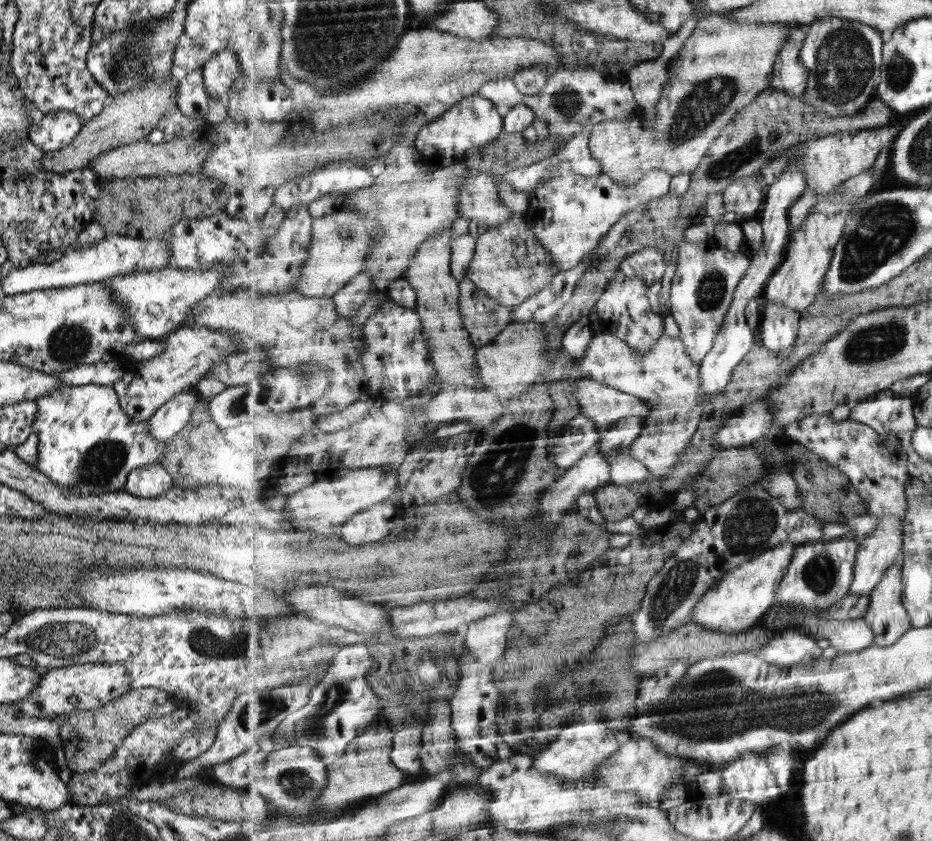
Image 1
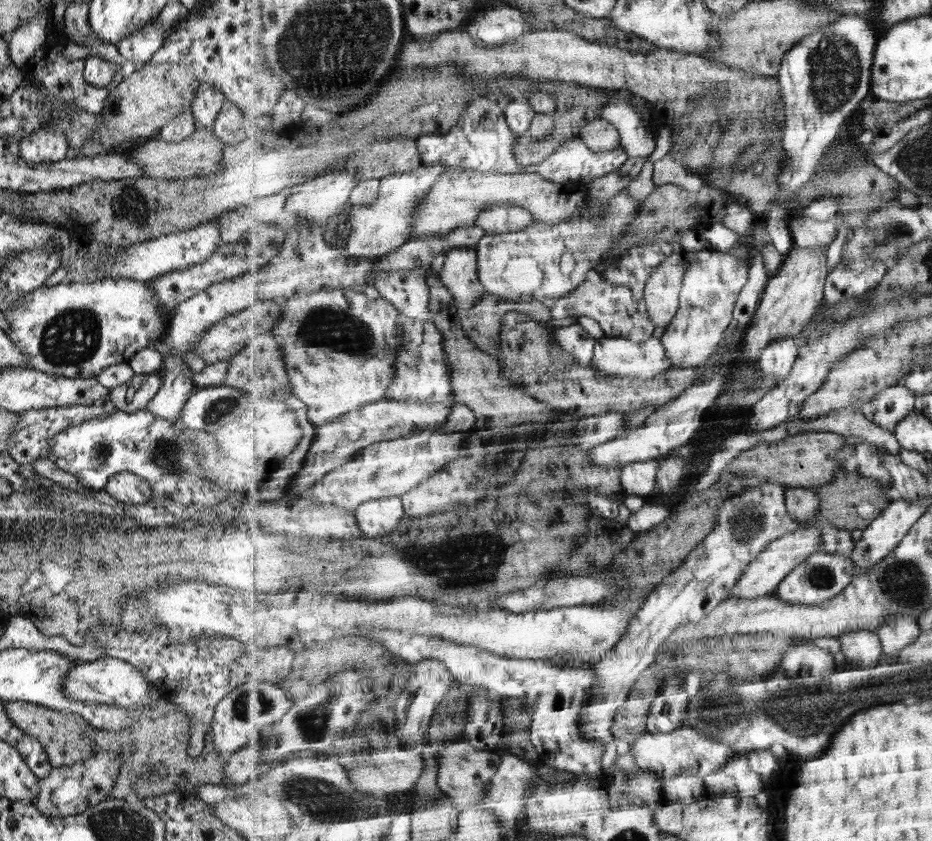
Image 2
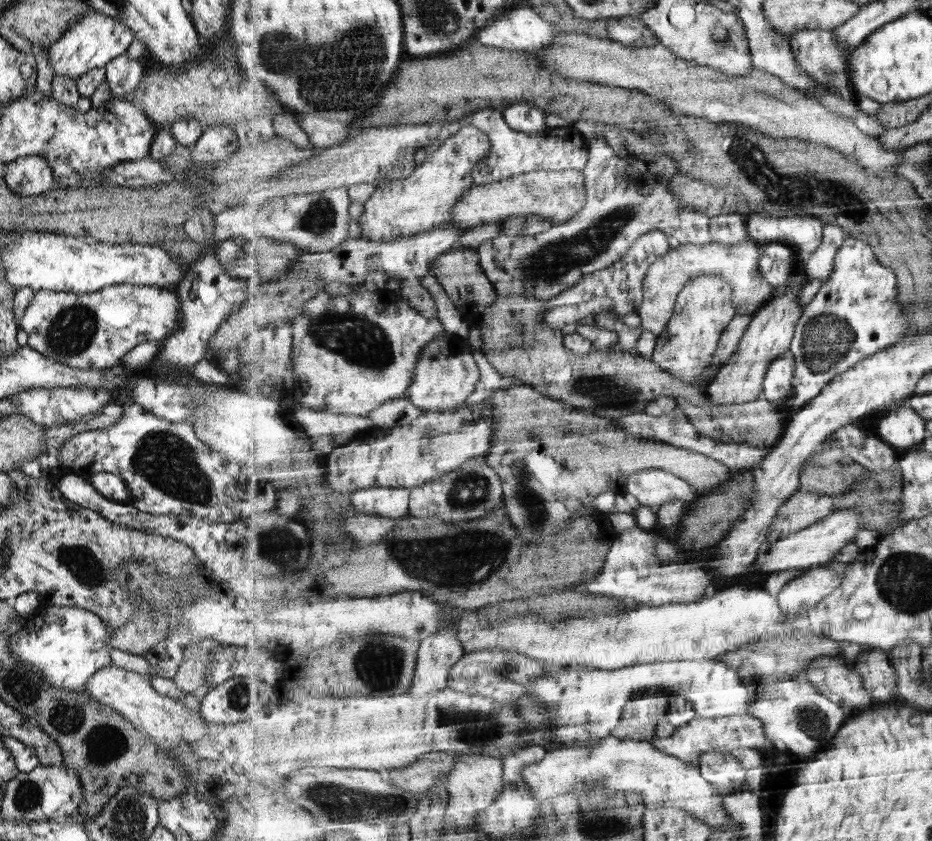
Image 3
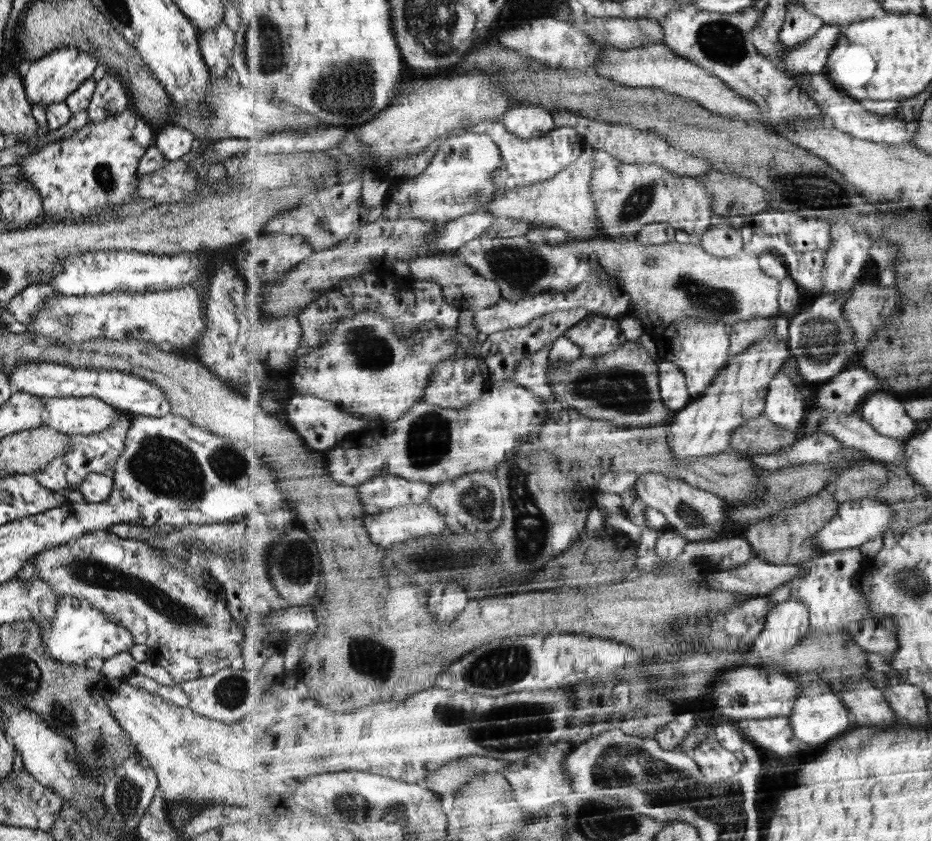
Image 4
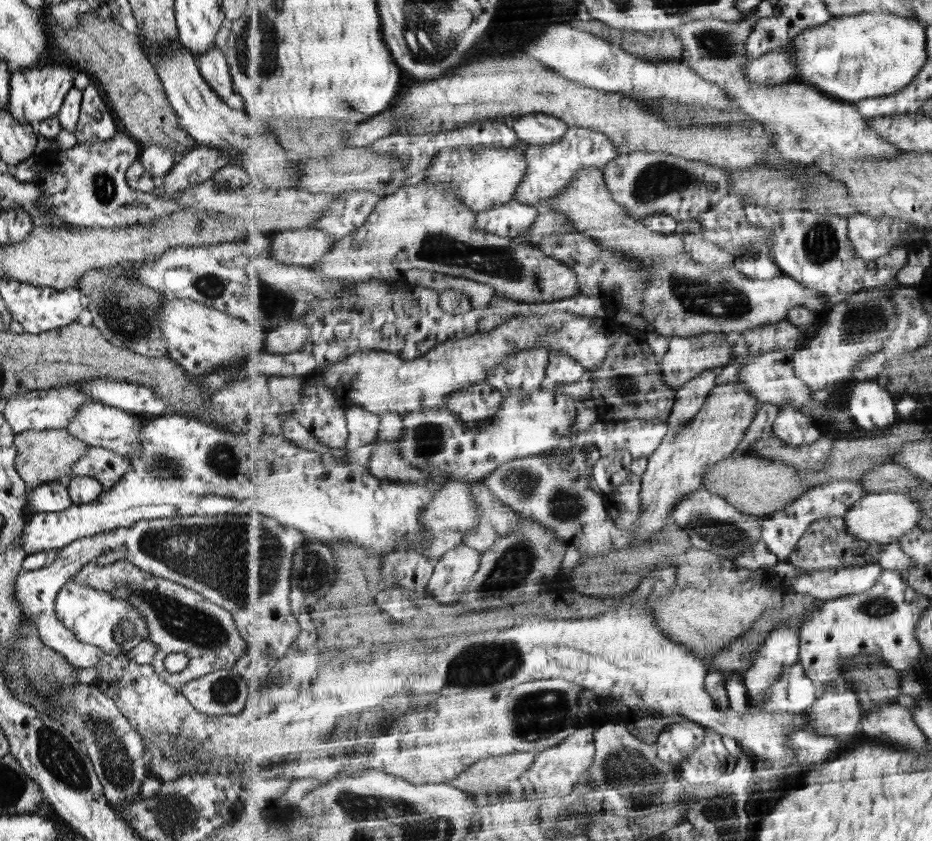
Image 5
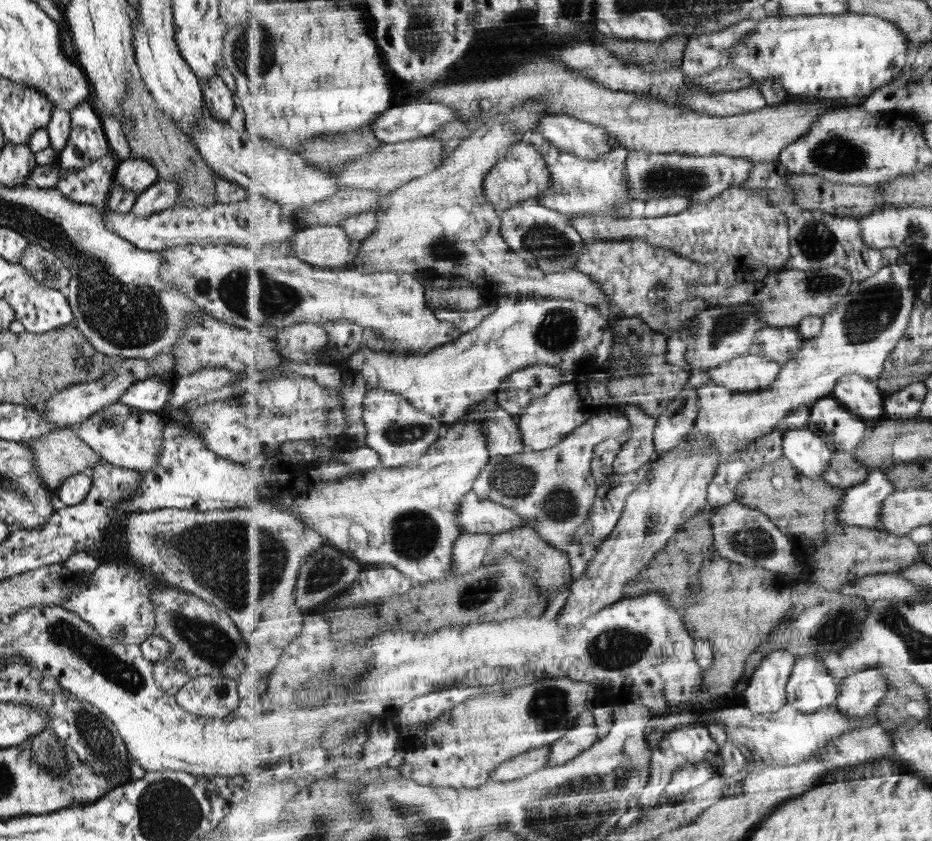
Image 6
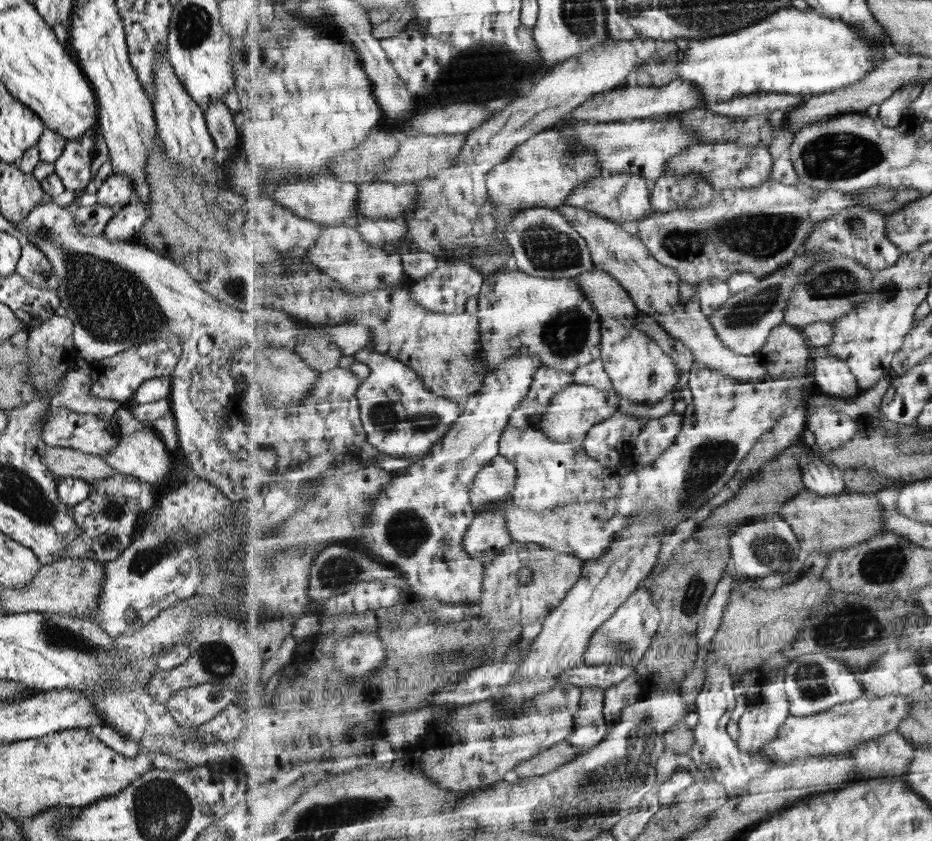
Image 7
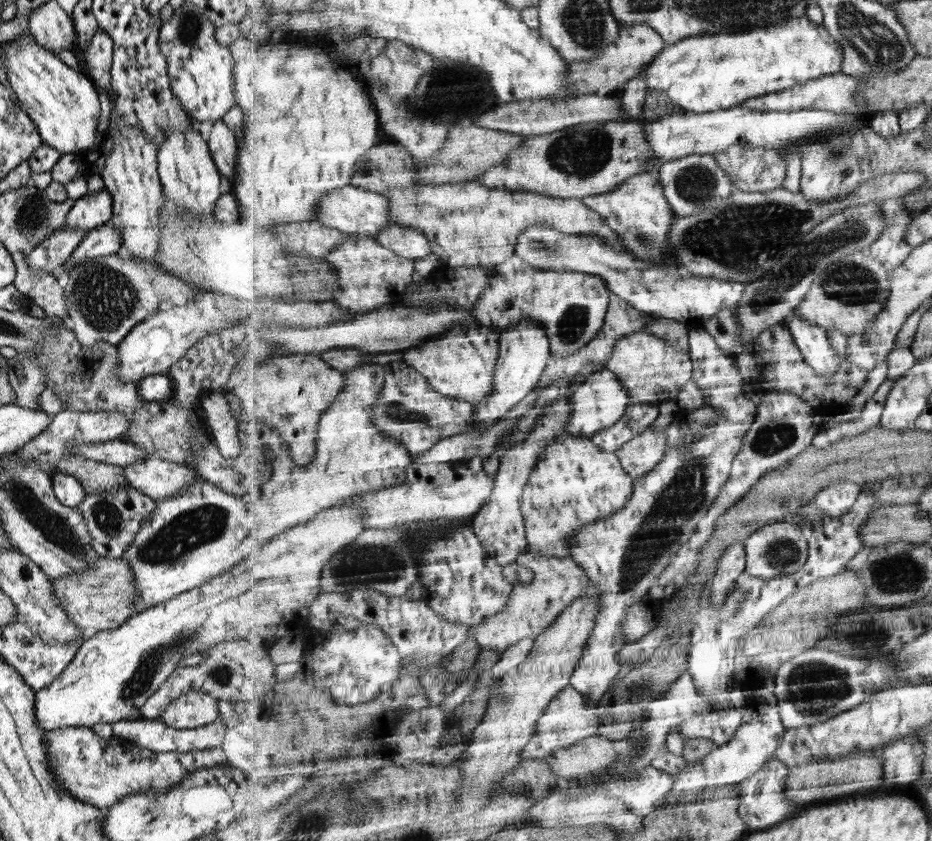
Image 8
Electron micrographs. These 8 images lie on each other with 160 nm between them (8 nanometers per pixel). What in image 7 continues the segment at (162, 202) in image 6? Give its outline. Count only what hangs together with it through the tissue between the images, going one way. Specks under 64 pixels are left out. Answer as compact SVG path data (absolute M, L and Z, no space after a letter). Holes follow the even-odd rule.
M148 200L128 202L124 207L115 210L114 215L103 228L103 236L114 242L131 241L147 218L149 218Z

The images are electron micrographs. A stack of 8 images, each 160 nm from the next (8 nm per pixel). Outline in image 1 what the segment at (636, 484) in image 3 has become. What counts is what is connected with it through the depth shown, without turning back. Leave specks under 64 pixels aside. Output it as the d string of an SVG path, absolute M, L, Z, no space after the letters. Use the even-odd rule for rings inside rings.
M640 416L627 417L601 430L599 450L604 452L611 463L610 483L637 484L651 475L650 470L641 461L627 452L627 447L640 437L644 419L645 417Z

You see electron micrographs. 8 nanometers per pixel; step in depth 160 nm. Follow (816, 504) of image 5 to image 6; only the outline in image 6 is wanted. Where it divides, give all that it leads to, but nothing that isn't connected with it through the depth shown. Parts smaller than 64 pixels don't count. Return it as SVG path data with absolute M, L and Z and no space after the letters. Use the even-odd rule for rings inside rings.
M873 470L863 484L844 490L842 505L838 506L841 524L880 528L883 531L882 510L885 499L897 490L886 470Z

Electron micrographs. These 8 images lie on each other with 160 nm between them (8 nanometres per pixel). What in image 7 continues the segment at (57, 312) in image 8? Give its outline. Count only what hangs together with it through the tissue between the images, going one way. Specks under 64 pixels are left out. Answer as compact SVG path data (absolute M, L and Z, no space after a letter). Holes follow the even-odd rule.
M35 245L21 248L14 272L35 289L56 291L59 287L58 276L53 272L50 262Z

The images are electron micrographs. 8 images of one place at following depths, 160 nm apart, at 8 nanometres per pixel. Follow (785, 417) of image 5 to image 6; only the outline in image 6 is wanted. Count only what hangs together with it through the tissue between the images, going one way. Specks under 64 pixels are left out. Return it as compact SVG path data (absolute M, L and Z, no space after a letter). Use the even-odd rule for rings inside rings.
M806 428L791 430L783 438L784 456L797 470L813 480L825 480L834 452L822 437Z

